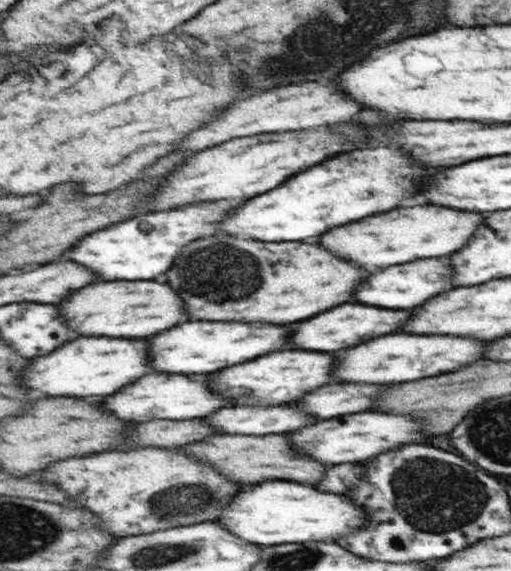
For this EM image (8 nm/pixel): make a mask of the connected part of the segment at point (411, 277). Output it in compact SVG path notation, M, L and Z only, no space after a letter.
M424 258L416 262L408 262L404 266L392 266L388 270L382 270L378 274L368 276L360 290L356 290L354 300L366 306L384 306L392 310L404 310L404 308L414 308L418 304L424 304L436 294L442 294L448 290L450 284L450 260L448 258Z

